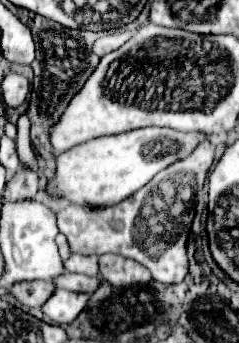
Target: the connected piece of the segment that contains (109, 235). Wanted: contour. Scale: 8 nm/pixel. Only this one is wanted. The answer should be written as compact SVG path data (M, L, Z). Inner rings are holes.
M211 142L201 144L187 160L181 160L181 162L165 168L147 186L143 186L133 196L125 198L123 202L119 202L115 206L97 206L95 208L95 206L69 204L57 212L59 232L65 234L71 252L95 254L95 256L111 252L111 254L119 254L125 258L133 258L135 262L143 264L151 272L153 280L157 280L161 284L177 284L187 274L189 260L187 260L187 252L185 252L185 242L187 242L191 220L195 214L195 196L203 190L205 176L213 164L213 156L215 156L213 144Z

